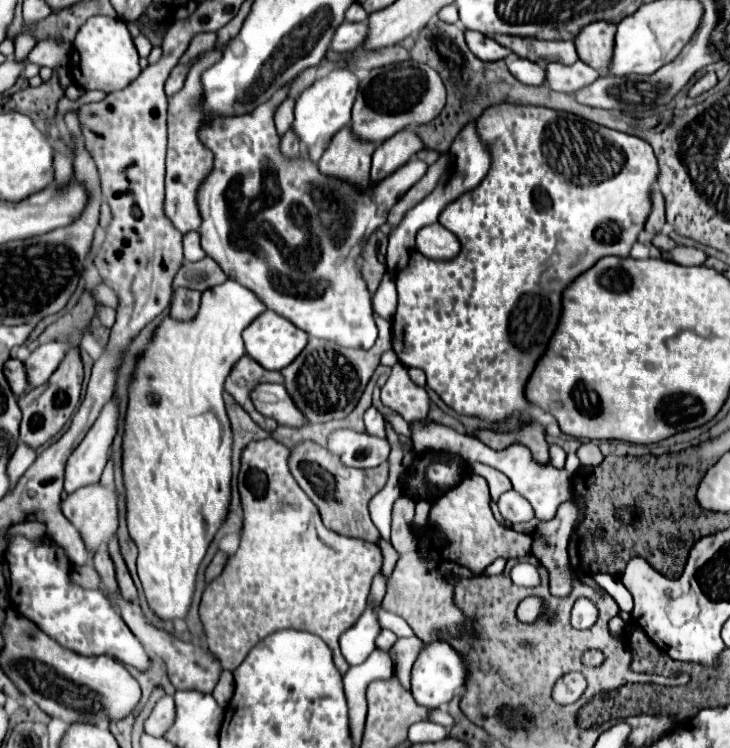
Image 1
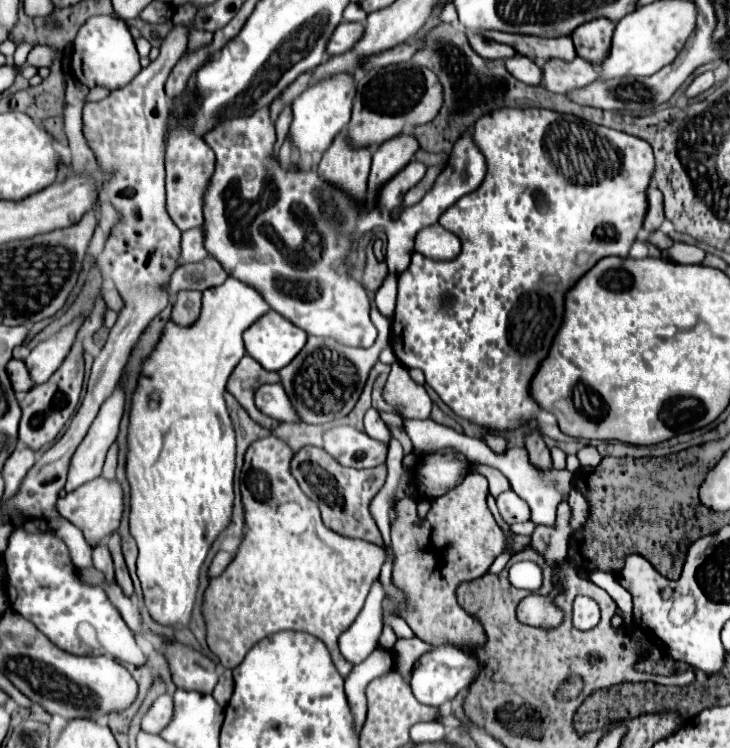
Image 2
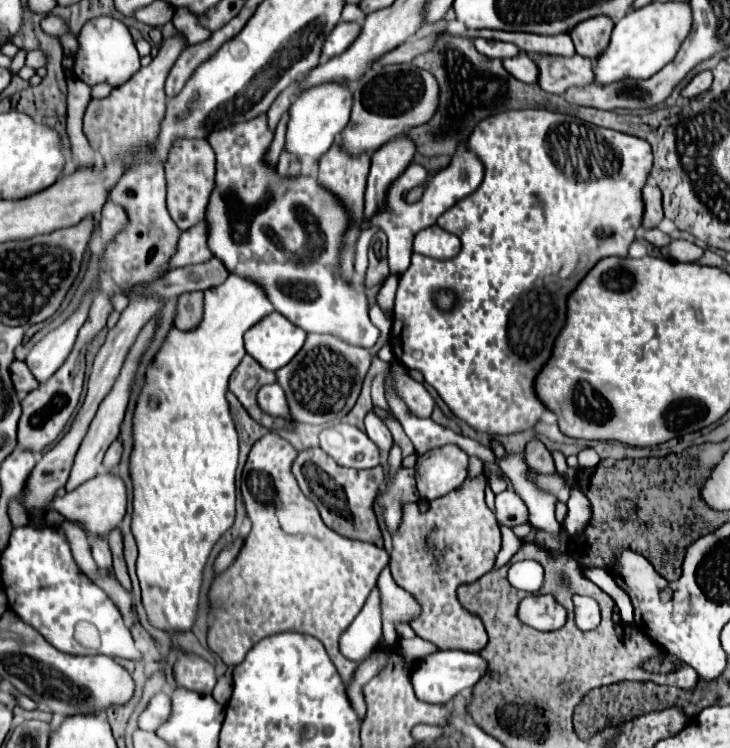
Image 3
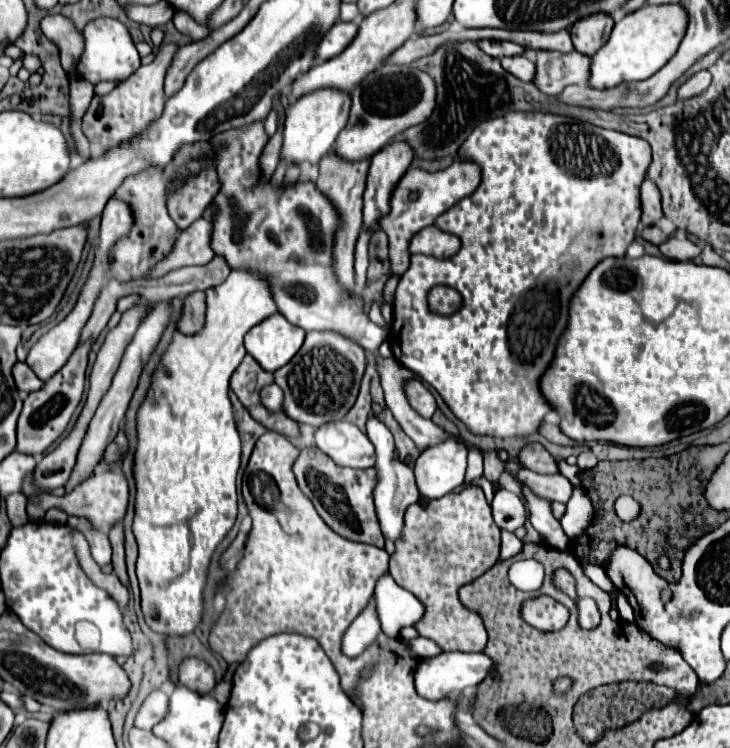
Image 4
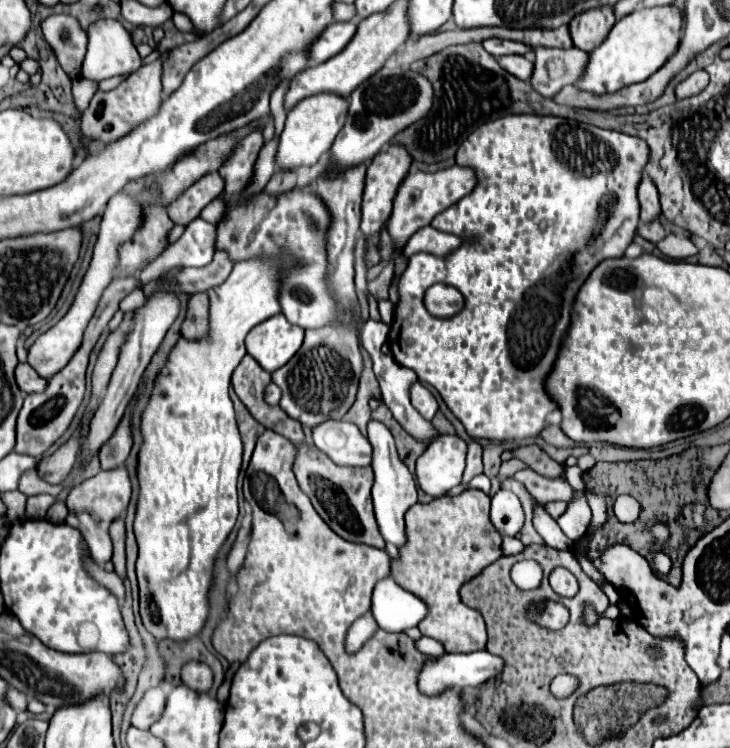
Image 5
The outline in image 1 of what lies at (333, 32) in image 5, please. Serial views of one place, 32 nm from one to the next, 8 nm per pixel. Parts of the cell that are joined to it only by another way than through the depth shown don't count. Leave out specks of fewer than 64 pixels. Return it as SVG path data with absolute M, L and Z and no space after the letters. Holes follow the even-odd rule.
M342 22L330 42L330 50L338 52L338 54L352 52L362 44L362 40L366 38L366 32L368 32L368 28L362 22L358 22L358 24L356 22Z

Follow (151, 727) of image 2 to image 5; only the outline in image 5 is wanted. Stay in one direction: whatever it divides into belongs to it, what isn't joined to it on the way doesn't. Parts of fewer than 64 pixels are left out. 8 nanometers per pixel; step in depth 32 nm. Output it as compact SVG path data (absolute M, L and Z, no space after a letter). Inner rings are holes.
M160 686L150 688L144 692L144 696L140 698L140 702L136 704L134 712L132 712L132 726L148 730L148 726L160 716L160 712L164 710L164 692Z

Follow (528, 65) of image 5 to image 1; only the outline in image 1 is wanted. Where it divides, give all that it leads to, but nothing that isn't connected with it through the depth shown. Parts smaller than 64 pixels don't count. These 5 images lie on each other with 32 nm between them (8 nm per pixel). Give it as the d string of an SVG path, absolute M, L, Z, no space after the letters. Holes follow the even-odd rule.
M514 56L508 60L508 70L524 84L530 84L530 86L544 84L544 68L540 64L532 64L530 60Z

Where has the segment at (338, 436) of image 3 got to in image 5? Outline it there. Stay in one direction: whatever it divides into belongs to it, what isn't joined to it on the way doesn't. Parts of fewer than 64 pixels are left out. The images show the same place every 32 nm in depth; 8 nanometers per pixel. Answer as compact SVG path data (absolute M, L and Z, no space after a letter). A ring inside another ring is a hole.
M326 420L312 428L312 442L338 466L368 466L372 446L356 424L346 420Z

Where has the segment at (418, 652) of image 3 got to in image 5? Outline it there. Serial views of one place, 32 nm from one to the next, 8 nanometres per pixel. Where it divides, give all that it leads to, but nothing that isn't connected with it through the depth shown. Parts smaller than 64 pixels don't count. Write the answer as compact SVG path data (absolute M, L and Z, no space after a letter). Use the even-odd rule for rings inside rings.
M422 636L420 640L416 640L416 648L424 654L436 654L436 656L444 656L444 646L438 642L438 640L432 640L432 638L426 638Z

